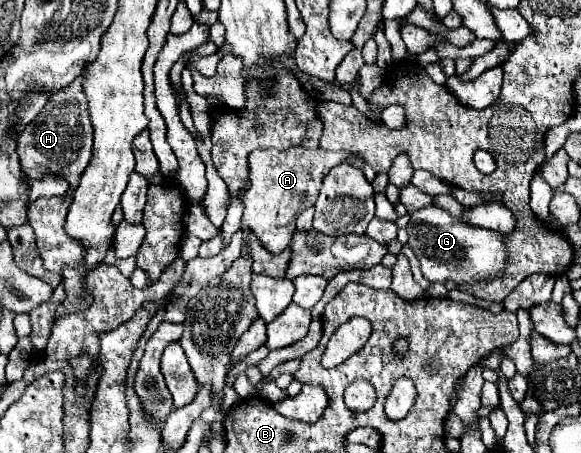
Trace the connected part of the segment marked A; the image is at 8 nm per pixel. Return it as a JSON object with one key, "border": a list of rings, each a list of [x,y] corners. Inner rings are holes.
{"border":[[[291,148],[287,152],[279,150],[255,150],[249,154],[249,166],[251,166],[251,186],[241,196],[243,202],[243,218],[241,218],[241,230],[243,230],[243,250],[241,256],[249,256],[249,234],[255,234],[255,238],[261,242],[261,246],[273,254],[279,254],[285,250],[295,234],[295,220],[297,214],[309,206],[315,204],[315,198],[319,194],[323,178],[329,174],[329,170],[337,164],[341,164],[349,154],[341,152],[327,152],[327,150],[305,150],[305,148]]]}

